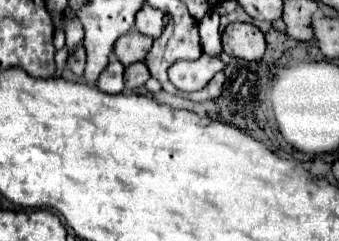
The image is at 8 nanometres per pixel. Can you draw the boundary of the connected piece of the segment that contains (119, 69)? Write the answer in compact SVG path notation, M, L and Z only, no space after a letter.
M112 58L110 64L104 68L104 72L98 76L96 80L96 88L100 88L102 92L108 92L108 94L118 94L124 90L124 82L122 82L122 72L124 72L124 66Z

